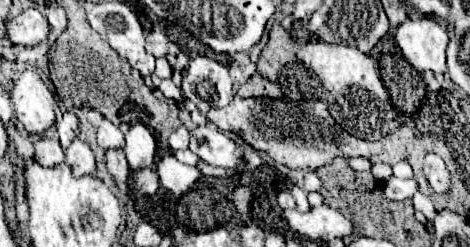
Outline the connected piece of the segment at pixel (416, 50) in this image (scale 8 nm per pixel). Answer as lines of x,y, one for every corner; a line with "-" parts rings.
432,18
406,20
398,26
396,44
400,46
404,58
412,64
414,70
424,72
446,72
446,46
448,32

